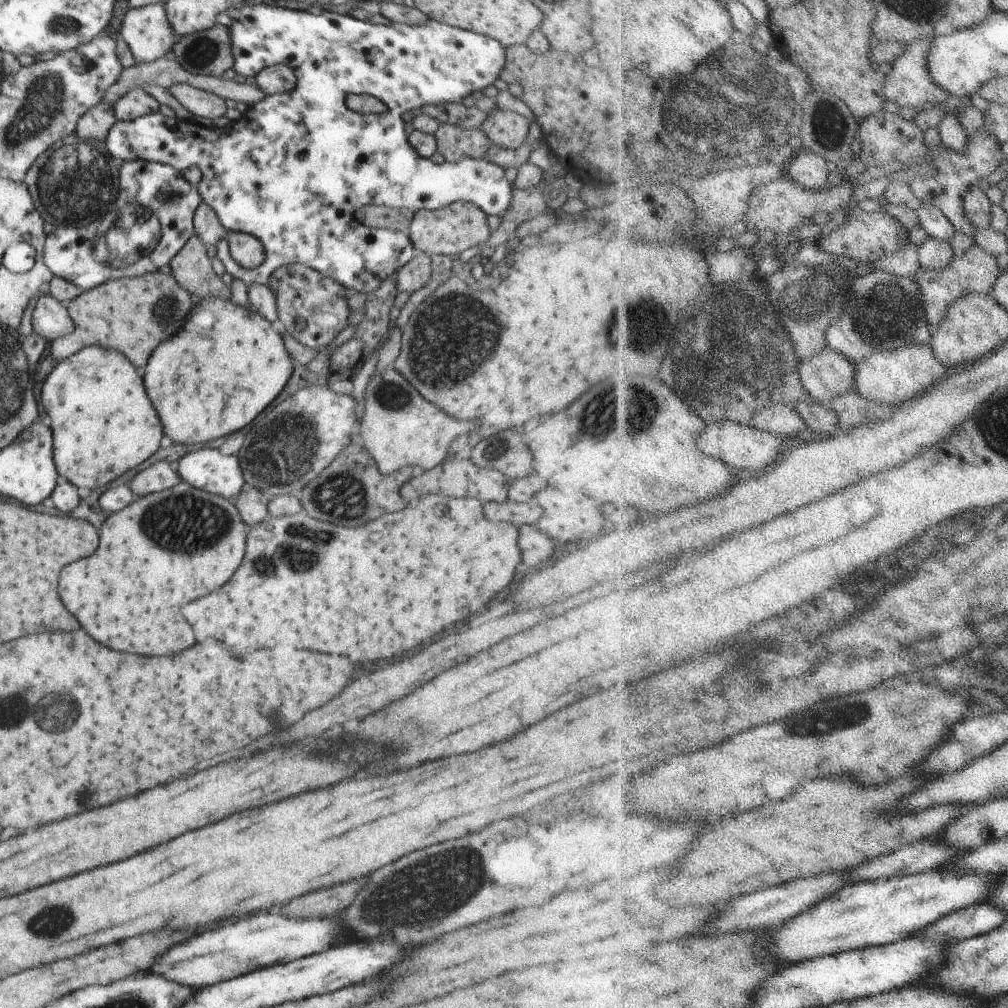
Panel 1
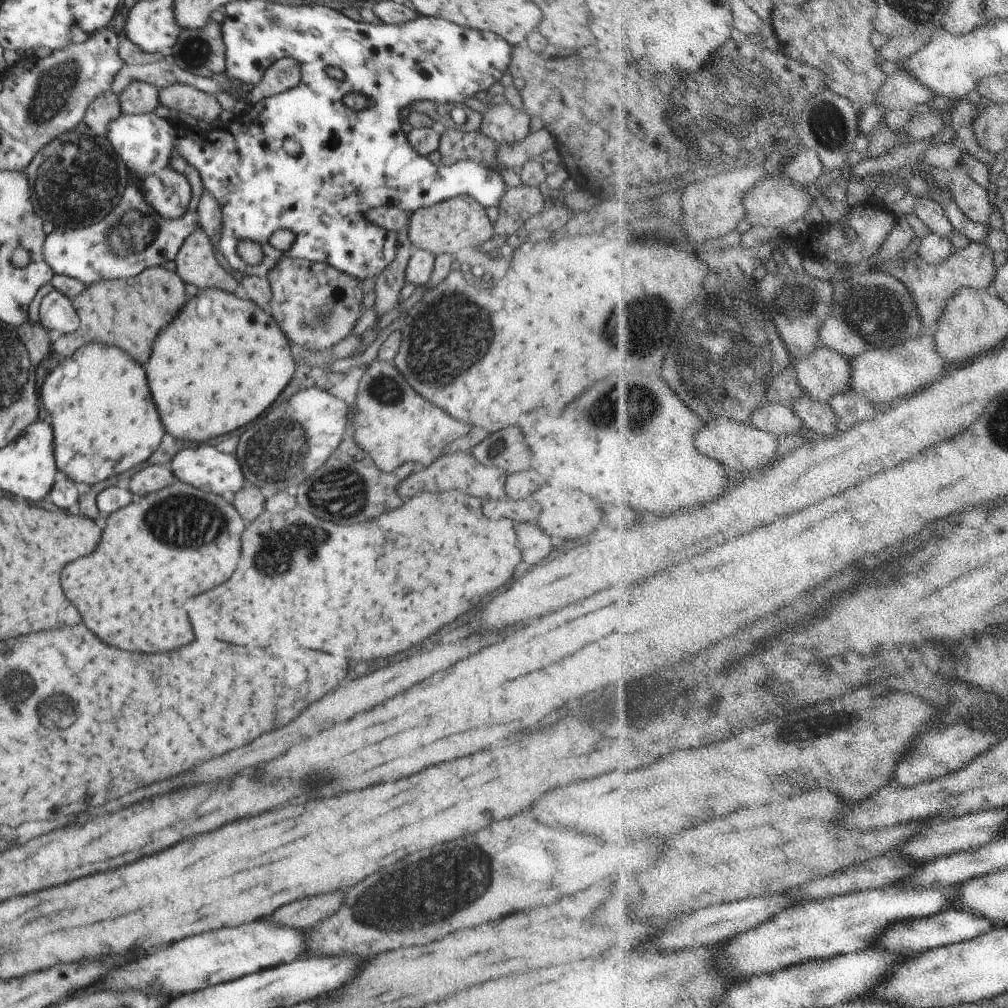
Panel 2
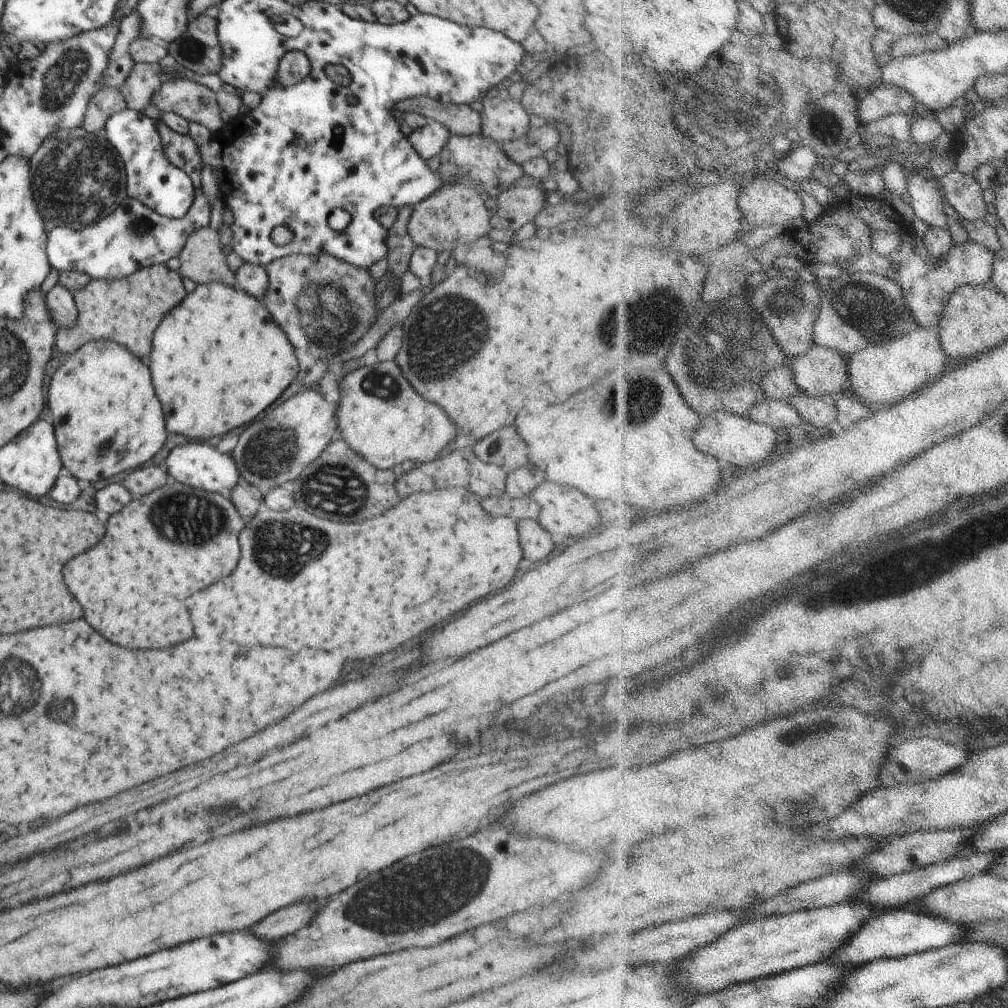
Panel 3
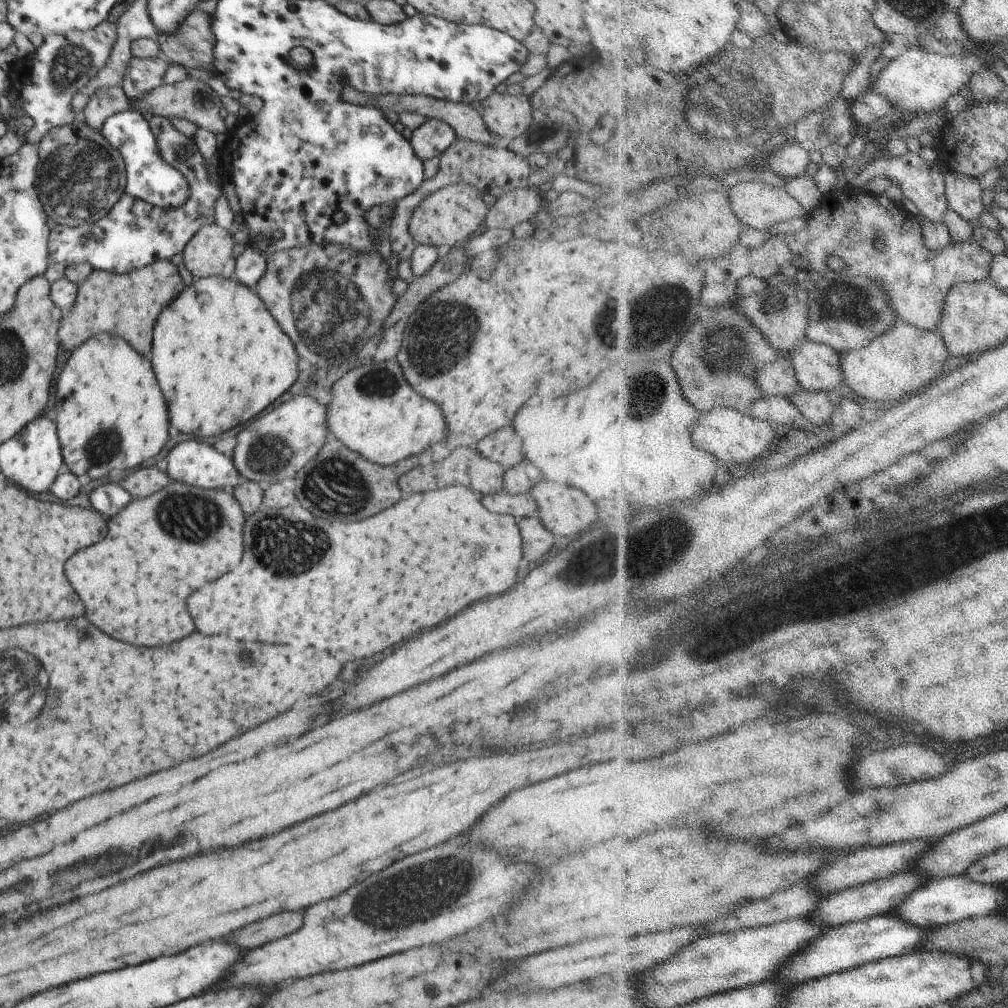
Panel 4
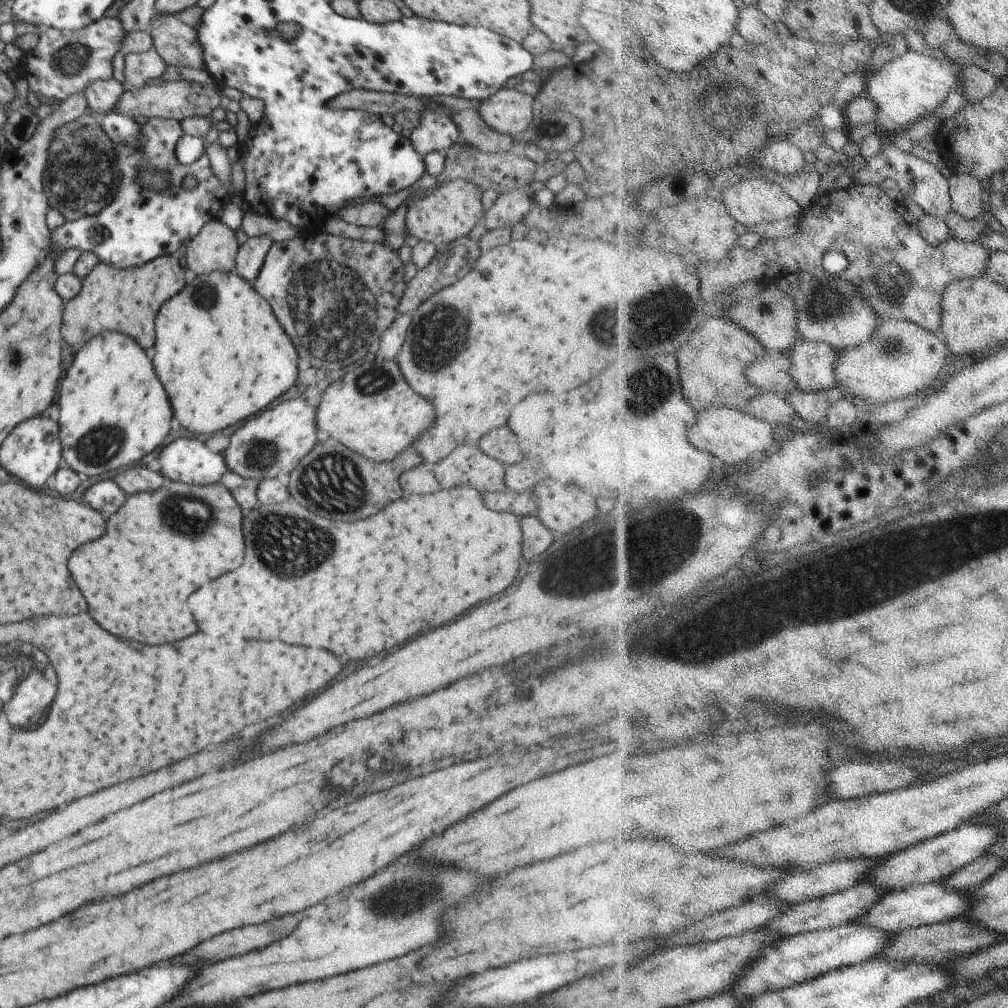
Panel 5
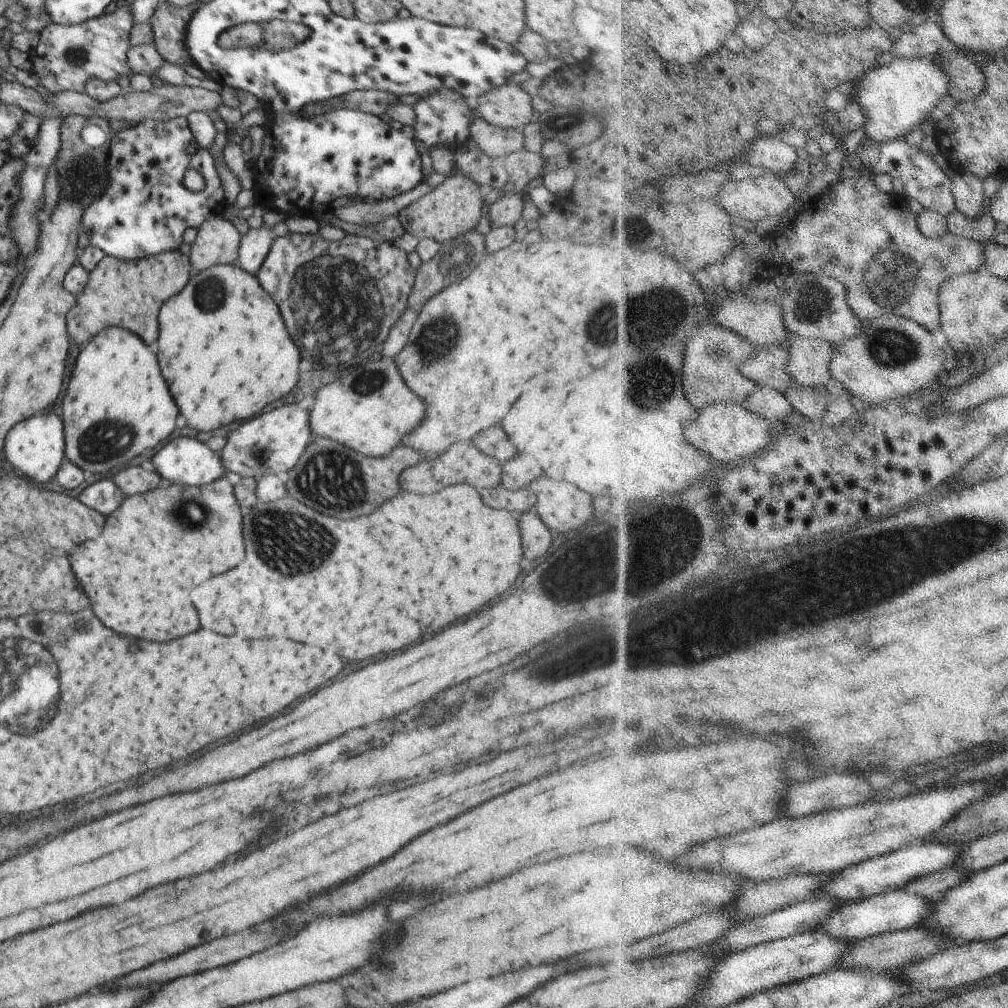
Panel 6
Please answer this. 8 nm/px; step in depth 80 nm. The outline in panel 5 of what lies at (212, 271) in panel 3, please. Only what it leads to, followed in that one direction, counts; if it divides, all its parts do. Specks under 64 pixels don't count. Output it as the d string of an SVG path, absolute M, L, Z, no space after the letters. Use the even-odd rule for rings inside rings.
M212 219L191 238L185 253L186 264L197 275L217 270L234 271L239 247L235 230L220 219Z

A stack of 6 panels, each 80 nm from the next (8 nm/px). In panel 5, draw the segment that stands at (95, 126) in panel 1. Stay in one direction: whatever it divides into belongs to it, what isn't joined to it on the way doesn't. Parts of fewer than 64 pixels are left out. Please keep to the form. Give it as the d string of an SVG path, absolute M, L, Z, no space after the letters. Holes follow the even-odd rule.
M95 79L85 88L88 108L99 119L112 113L115 104L124 97L123 84L115 79Z

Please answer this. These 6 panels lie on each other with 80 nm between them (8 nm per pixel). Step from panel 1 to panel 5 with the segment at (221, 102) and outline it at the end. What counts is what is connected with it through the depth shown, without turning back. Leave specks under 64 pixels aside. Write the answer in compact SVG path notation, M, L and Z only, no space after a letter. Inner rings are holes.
M180 79L179 81L144 85L139 89L126 91L124 97L115 104L112 113L128 115L141 121L152 117L183 121L191 116L210 116L213 110L220 107L220 98L221 92L217 91L212 84L202 85L195 81Z

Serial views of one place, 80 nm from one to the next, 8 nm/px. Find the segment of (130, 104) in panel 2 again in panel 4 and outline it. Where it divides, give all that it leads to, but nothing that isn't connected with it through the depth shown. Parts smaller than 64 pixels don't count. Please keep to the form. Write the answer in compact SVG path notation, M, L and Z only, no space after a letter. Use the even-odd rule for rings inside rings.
M157 55L152 58L132 56L120 84L130 104L138 97L142 97L145 92L162 85L168 66L169 63Z

